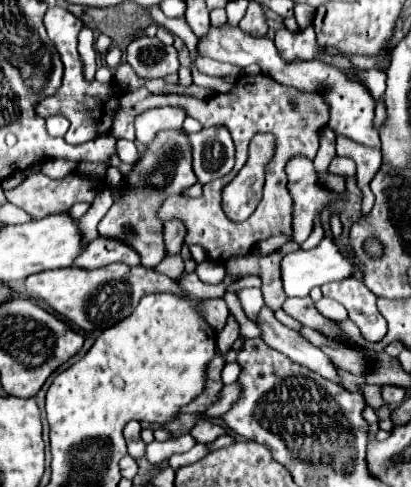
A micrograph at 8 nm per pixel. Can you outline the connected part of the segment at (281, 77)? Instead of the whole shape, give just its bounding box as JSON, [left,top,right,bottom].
[197,22,379,150]

